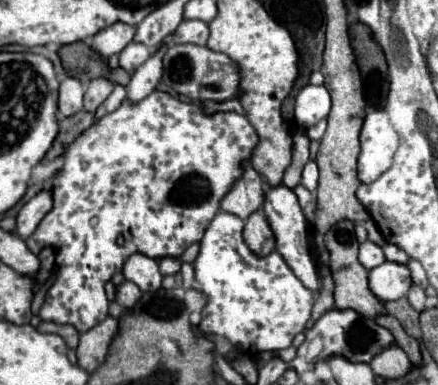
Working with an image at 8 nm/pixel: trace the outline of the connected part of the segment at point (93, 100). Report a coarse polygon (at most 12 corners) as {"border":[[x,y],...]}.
{"border":[[95,78],[85,92],[85,110],[95,112],[115,84]]}

